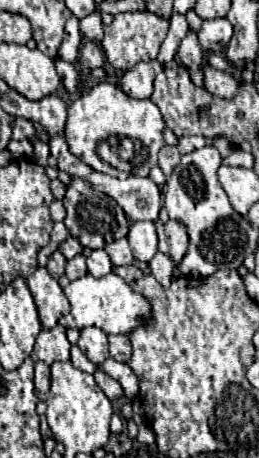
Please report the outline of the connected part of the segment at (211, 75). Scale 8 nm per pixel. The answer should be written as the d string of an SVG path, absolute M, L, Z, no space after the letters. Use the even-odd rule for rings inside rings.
M208 64L204 66L204 86L210 94L218 98L226 98L226 100L234 98L234 94L238 92L238 84L230 74L220 72Z

